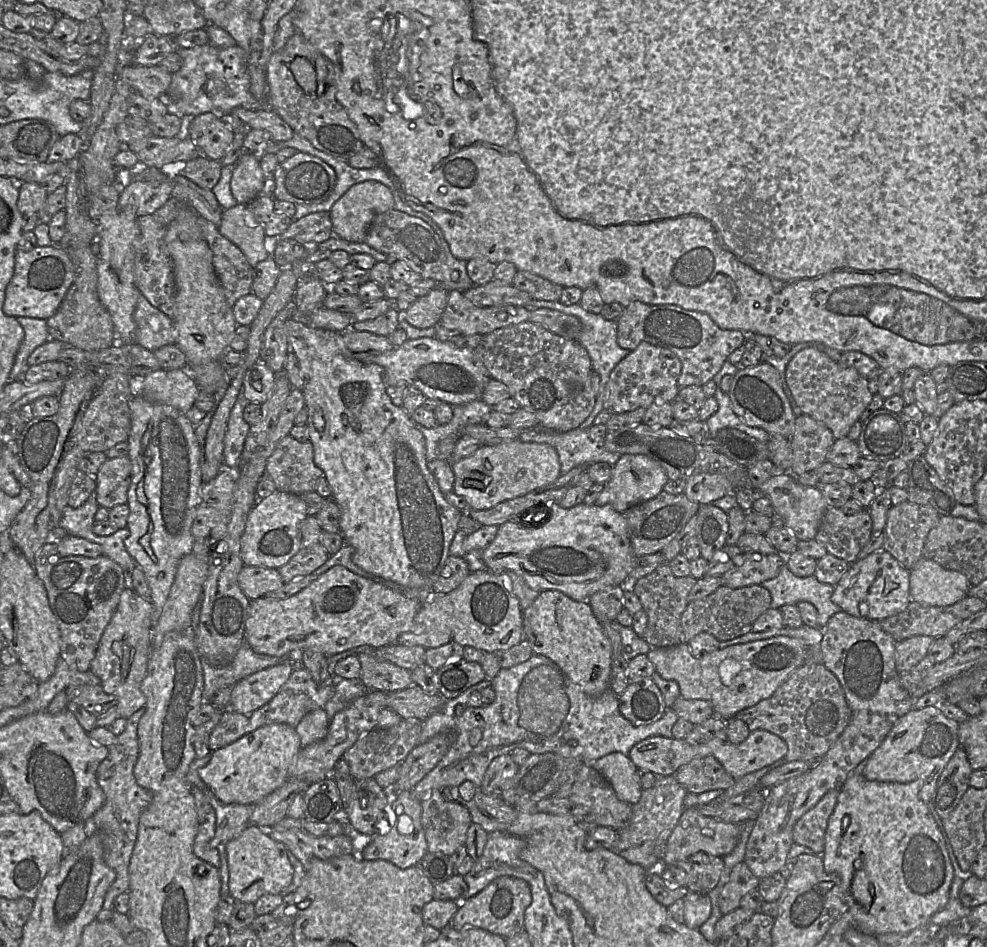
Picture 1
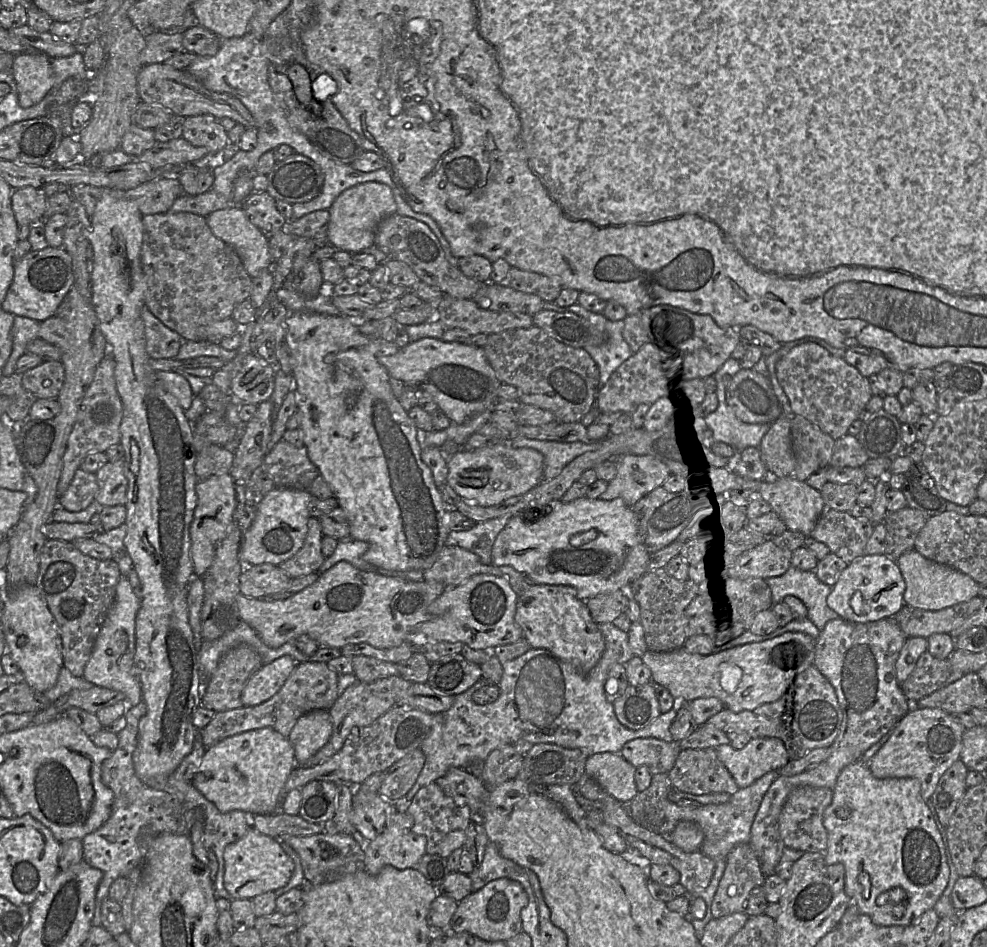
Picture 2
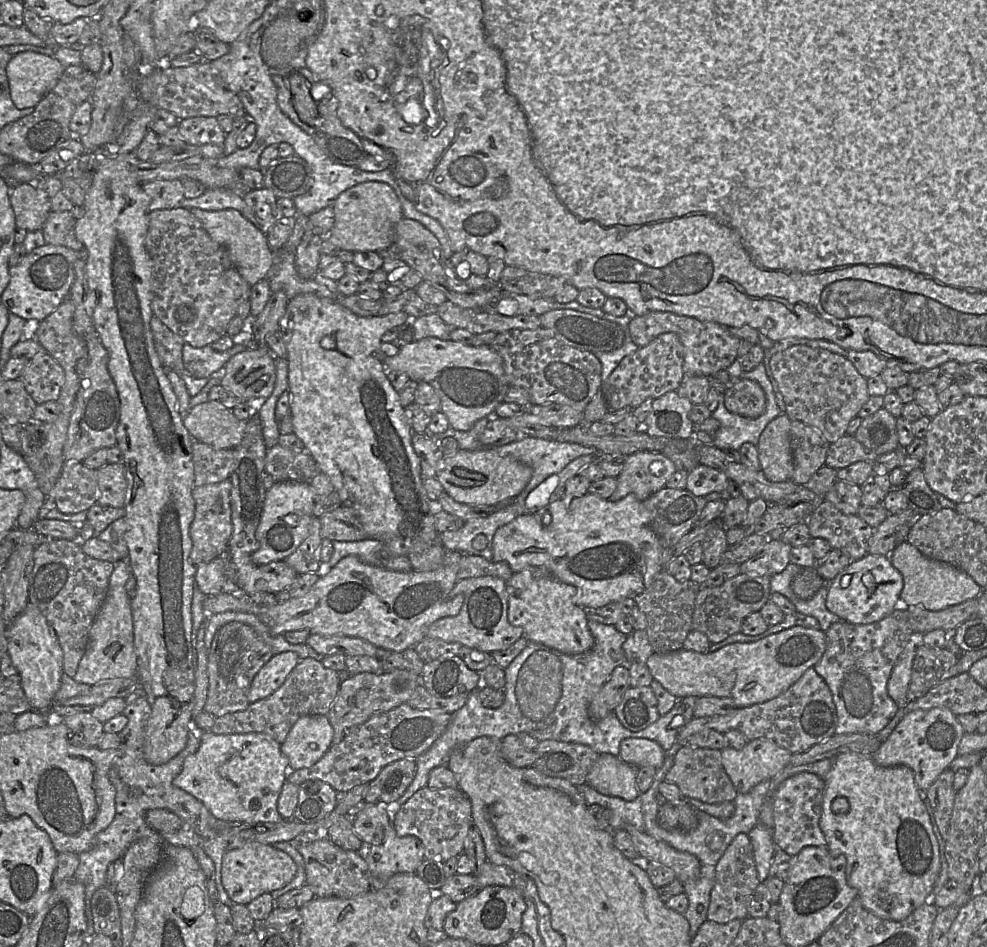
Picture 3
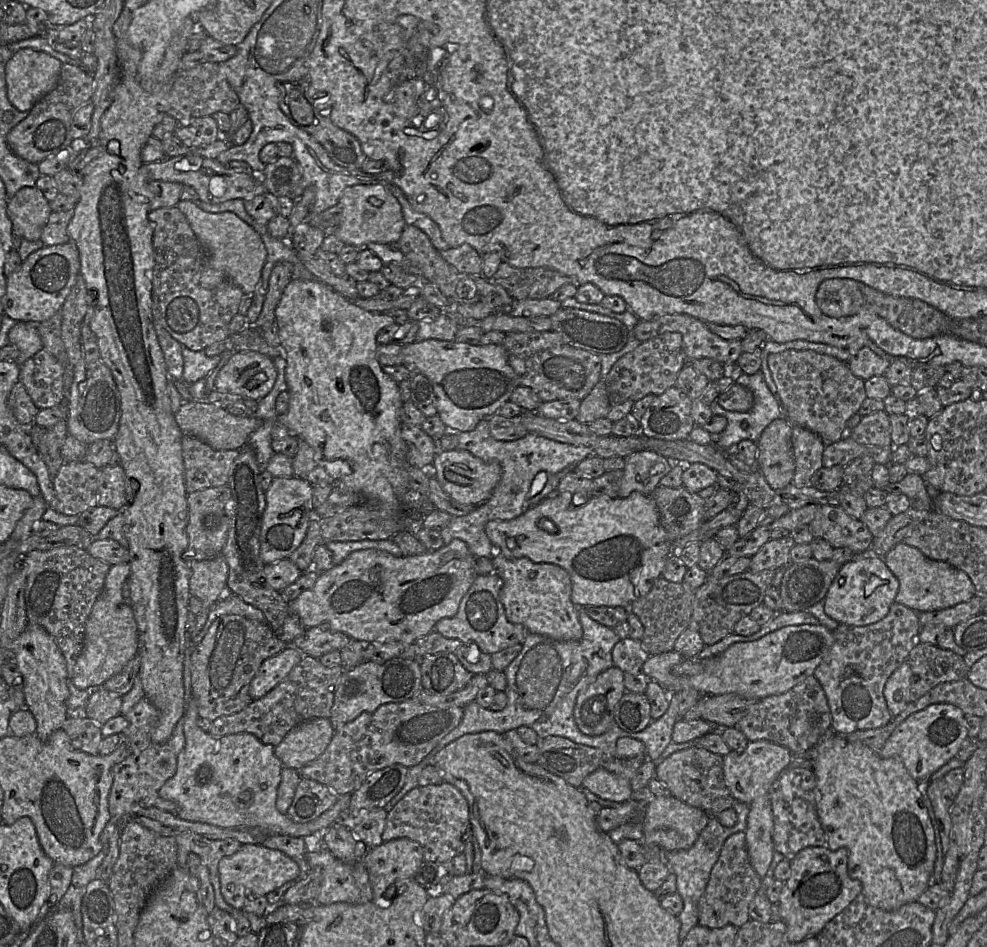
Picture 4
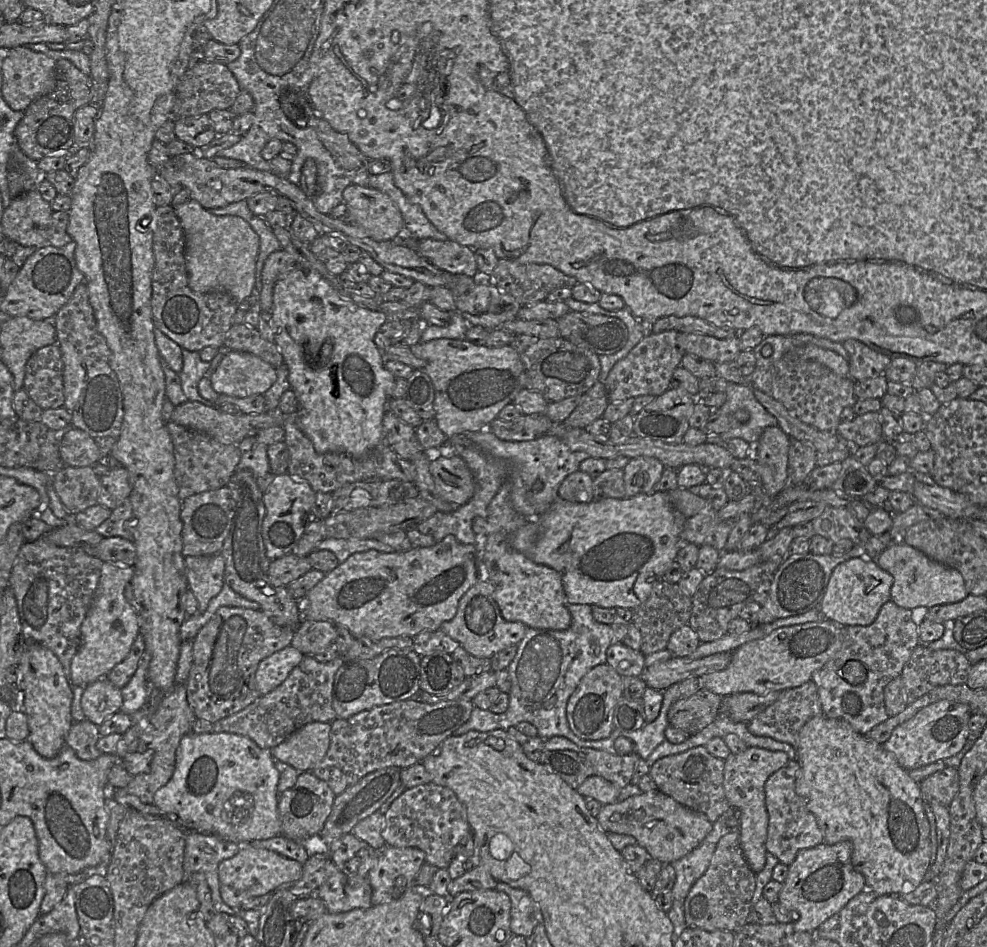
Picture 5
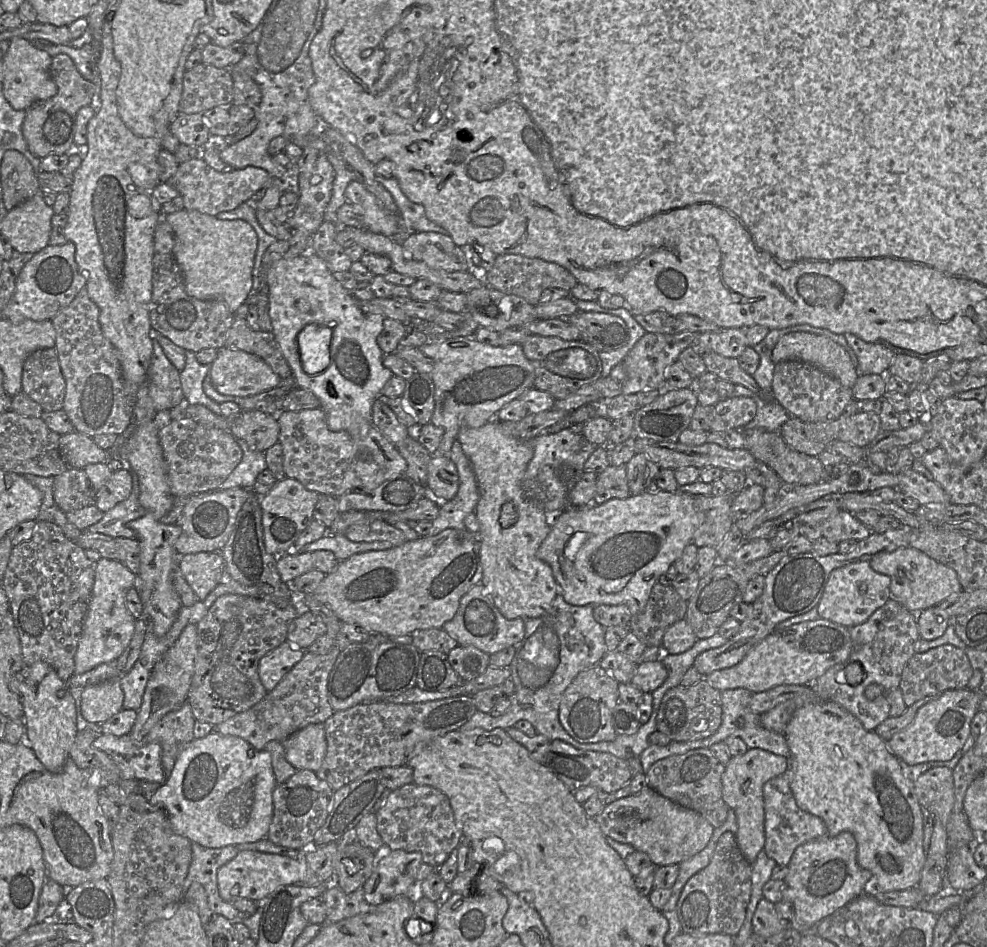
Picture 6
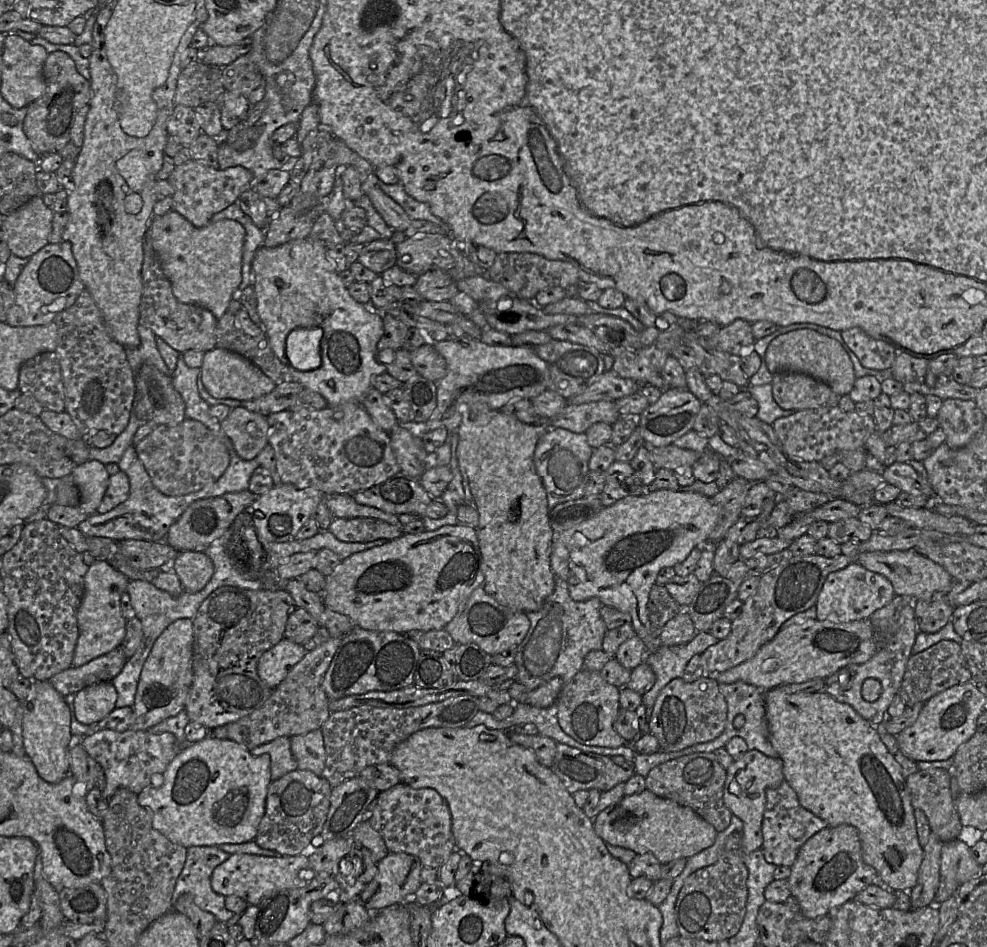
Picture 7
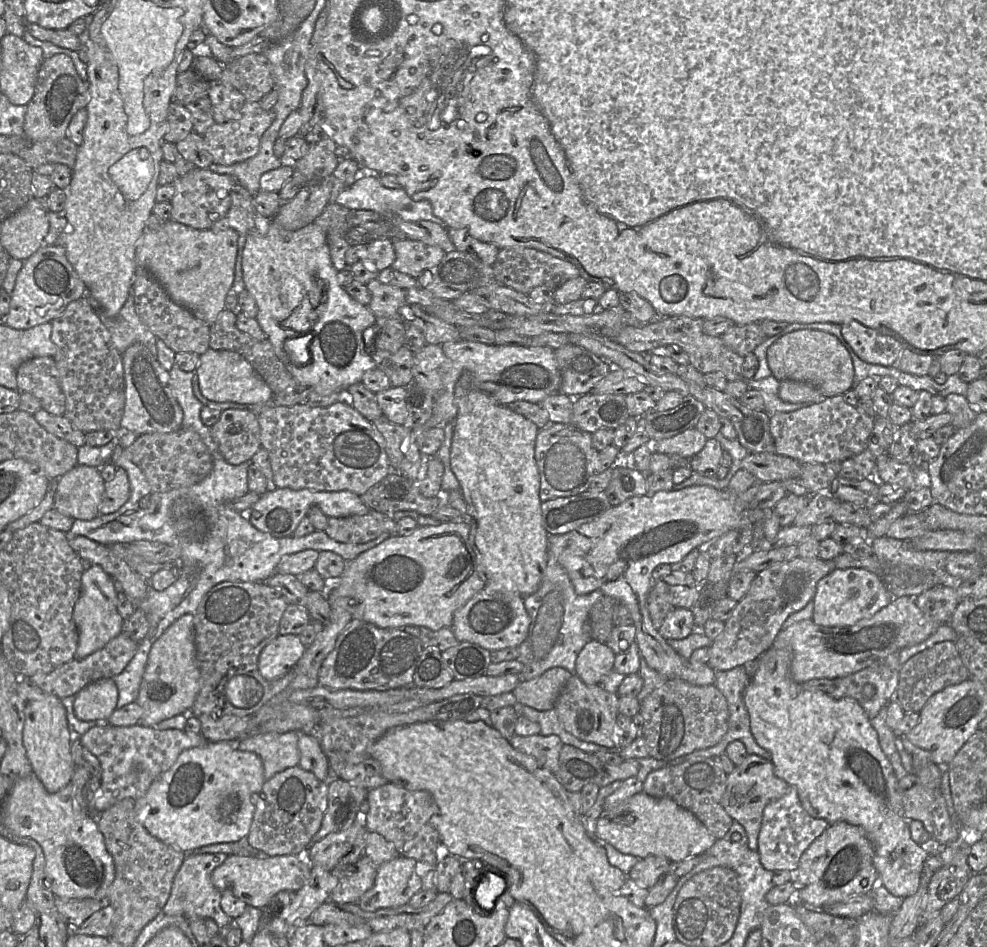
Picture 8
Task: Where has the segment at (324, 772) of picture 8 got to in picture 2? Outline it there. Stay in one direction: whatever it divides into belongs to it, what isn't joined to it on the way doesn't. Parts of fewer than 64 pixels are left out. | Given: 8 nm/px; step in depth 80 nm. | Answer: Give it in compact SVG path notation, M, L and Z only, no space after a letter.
M316 710L301 716L287 737L294 751L296 766L305 765L330 739L332 719L328 710Z

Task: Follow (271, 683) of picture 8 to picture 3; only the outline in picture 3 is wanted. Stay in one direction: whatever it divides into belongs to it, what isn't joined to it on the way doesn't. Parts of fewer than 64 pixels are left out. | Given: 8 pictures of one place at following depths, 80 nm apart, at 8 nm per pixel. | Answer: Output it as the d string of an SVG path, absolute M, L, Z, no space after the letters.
M232 621L218 629L208 650L208 692L204 711L215 718L245 710L249 705L248 691L260 669L273 657L272 648L241 622Z

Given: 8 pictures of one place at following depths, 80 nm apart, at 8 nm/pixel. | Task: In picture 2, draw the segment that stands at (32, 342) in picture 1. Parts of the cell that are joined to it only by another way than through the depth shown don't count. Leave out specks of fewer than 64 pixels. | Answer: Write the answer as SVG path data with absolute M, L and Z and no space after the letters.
M14 316L12 326L12 352L1 371L1 376L11 376L15 373L17 360L27 353L26 347L28 343L38 338L40 323L27 317Z

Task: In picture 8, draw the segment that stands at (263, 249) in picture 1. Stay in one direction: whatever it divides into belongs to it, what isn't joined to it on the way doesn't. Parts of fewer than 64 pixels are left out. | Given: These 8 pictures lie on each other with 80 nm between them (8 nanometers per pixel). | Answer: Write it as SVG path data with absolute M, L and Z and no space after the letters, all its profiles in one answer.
M169 219L156 230L144 230L136 247L137 268L148 271L174 302L212 326L225 309L225 298L234 282L238 237L231 228L214 233Z

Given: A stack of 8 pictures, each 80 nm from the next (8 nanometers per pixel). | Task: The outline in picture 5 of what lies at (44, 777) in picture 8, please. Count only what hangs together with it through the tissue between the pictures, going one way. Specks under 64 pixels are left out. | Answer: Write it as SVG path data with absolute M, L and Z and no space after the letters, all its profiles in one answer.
M26 643L18 666L22 672L20 707L27 715L28 741L44 758L54 758L66 744L67 734L73 724L71 682L64 674L57 656L38 643Z

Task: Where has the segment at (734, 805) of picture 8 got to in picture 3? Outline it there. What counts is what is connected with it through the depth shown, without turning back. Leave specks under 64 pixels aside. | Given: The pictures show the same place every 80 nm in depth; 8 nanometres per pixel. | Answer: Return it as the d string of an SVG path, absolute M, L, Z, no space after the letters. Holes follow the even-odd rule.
M768 739L748 741L741 750L730 746L721 750L723 767L738 793L747 793L760 782L771 780L789 764L791 755L789 750ZM758 822L747 835L753 847L758 877L761 883L766 882L777 850L773 841L772 830Z

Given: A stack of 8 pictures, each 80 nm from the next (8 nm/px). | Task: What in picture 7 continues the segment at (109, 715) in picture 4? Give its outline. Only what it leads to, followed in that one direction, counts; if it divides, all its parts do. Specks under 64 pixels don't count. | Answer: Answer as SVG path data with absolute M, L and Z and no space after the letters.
M111 681L88 686L75 695L76 719L83 724L98 724L117 708L118 692Z

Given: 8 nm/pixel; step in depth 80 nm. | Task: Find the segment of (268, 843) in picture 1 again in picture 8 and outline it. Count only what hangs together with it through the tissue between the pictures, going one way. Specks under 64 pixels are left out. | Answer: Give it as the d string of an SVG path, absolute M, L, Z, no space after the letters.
M229 855L211 875L213 885L219 890L229 889L248 906L263 909L274 895L281 891L297 891L310 878L311 865L302 862L297 855L259 858L254 855Z

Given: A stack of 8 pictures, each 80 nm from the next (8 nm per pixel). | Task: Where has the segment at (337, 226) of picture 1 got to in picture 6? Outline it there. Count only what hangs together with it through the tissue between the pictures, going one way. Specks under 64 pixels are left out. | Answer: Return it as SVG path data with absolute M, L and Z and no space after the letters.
M358 180L349 183L345 190L345 198L361 210L362 227L376 234L394 237L402 228L401 217L388 212L378 199Z

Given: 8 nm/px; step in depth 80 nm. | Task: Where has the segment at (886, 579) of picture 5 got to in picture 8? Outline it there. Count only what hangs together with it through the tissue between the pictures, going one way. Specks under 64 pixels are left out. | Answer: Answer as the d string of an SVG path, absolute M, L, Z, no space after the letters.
M863 568L835 569L824 576L816 586L811 620L820 626L852 626L868 619L886 607L894 597L881 578Z

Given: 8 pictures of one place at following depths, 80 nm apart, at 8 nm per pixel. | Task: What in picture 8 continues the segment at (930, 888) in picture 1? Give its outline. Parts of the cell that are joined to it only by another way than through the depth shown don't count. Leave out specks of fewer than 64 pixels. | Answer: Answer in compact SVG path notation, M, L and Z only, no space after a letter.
M771 646L756 660L756 670L751 676L750 682L743 694L744 704L750 717L750 729L754 739L758 745L770 753L770 761L774 766L775 775L797 790L800 803L810 816L825 819L830 824L845 821L852 825L859 826L864 830L874 849L873 865L879 874L880 885L883 885L892 895L897 897L907 898L914 895L920 886L922 869L925 860L928 858L928 851L911 838L909 821L903 816L902 799L897 790L898 779L889 759L879 744L877 732L872 727L870 719L862 706L854 698L844 697L834 699L826 692L816 689L807 689L803 686L803 683L796 682L791 675L792 658L793 650L791 647L774 648Z

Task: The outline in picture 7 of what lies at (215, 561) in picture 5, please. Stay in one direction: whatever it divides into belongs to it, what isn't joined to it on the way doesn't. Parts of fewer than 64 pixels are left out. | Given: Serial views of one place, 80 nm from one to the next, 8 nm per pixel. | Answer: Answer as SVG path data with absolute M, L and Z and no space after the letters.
M180 552L171 564L184 590L190 593L201 591L214 573L213 562L204 552Z

